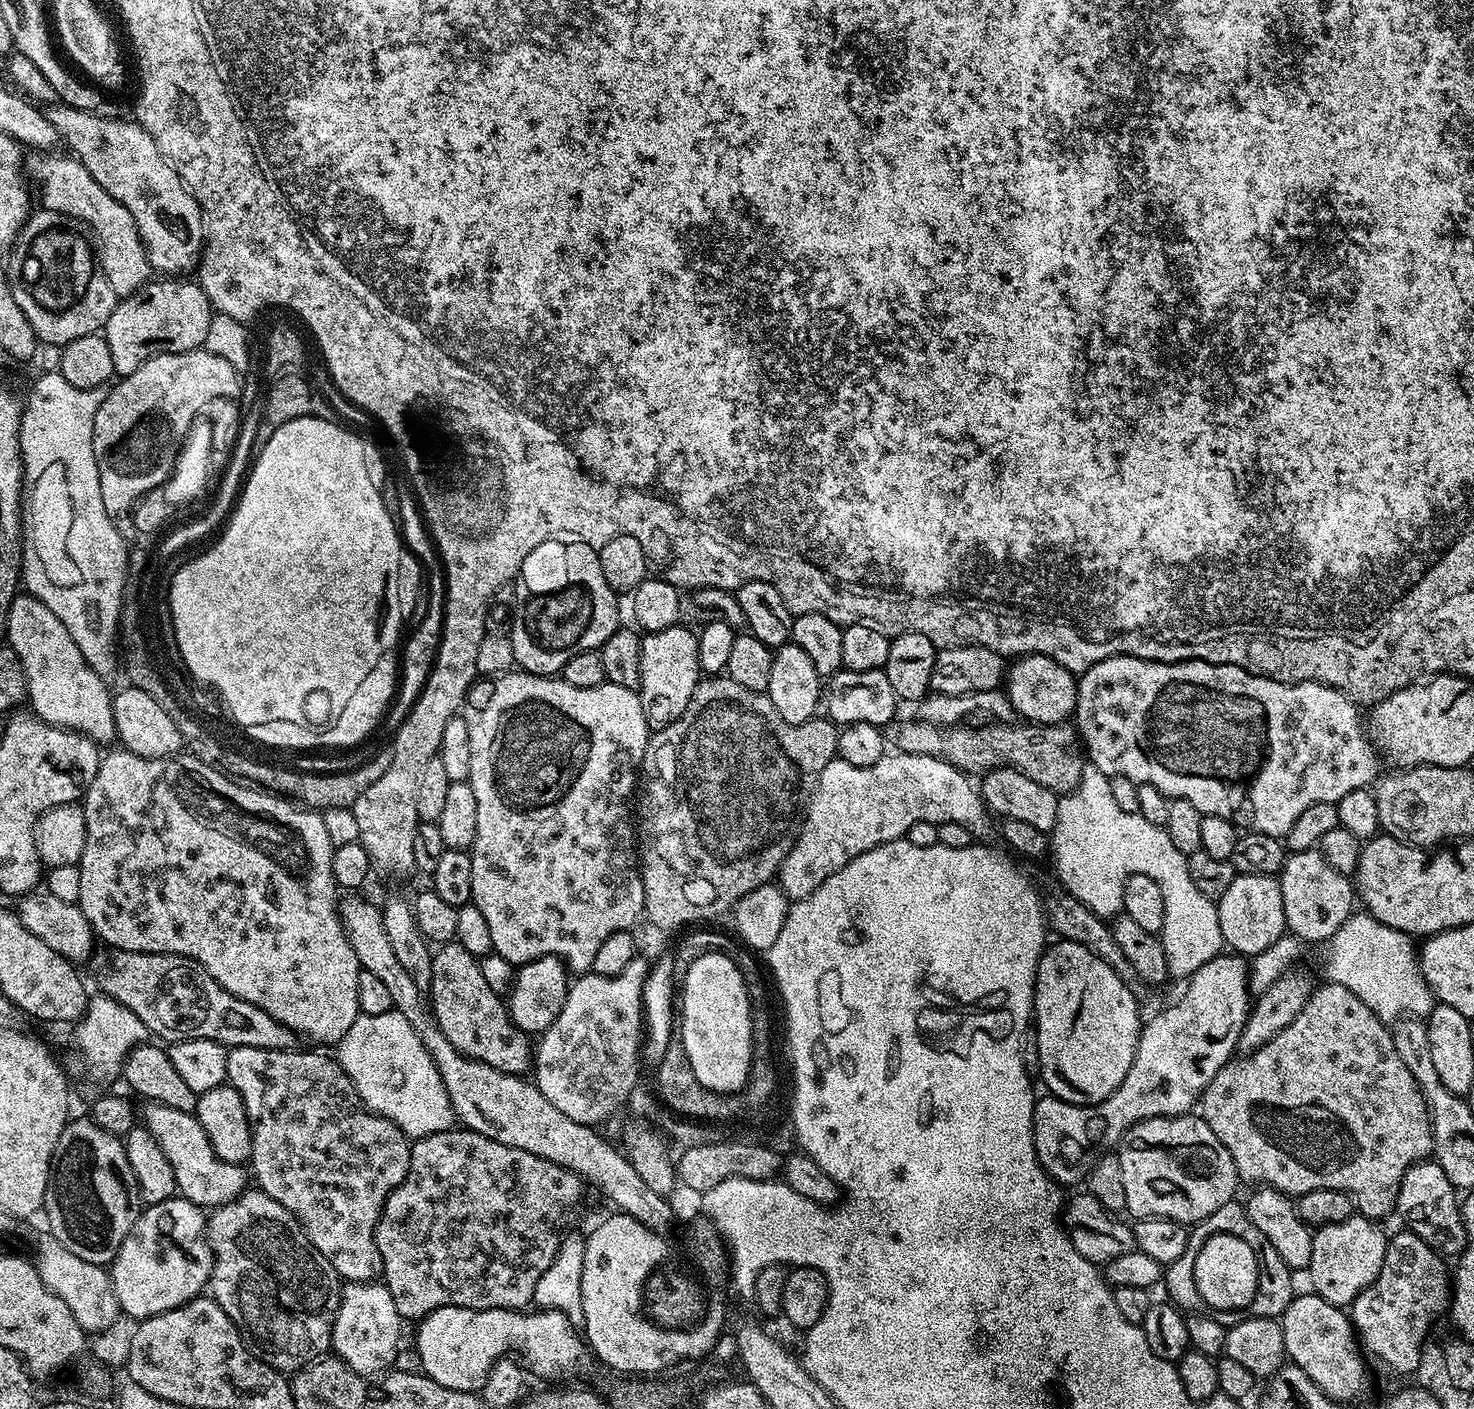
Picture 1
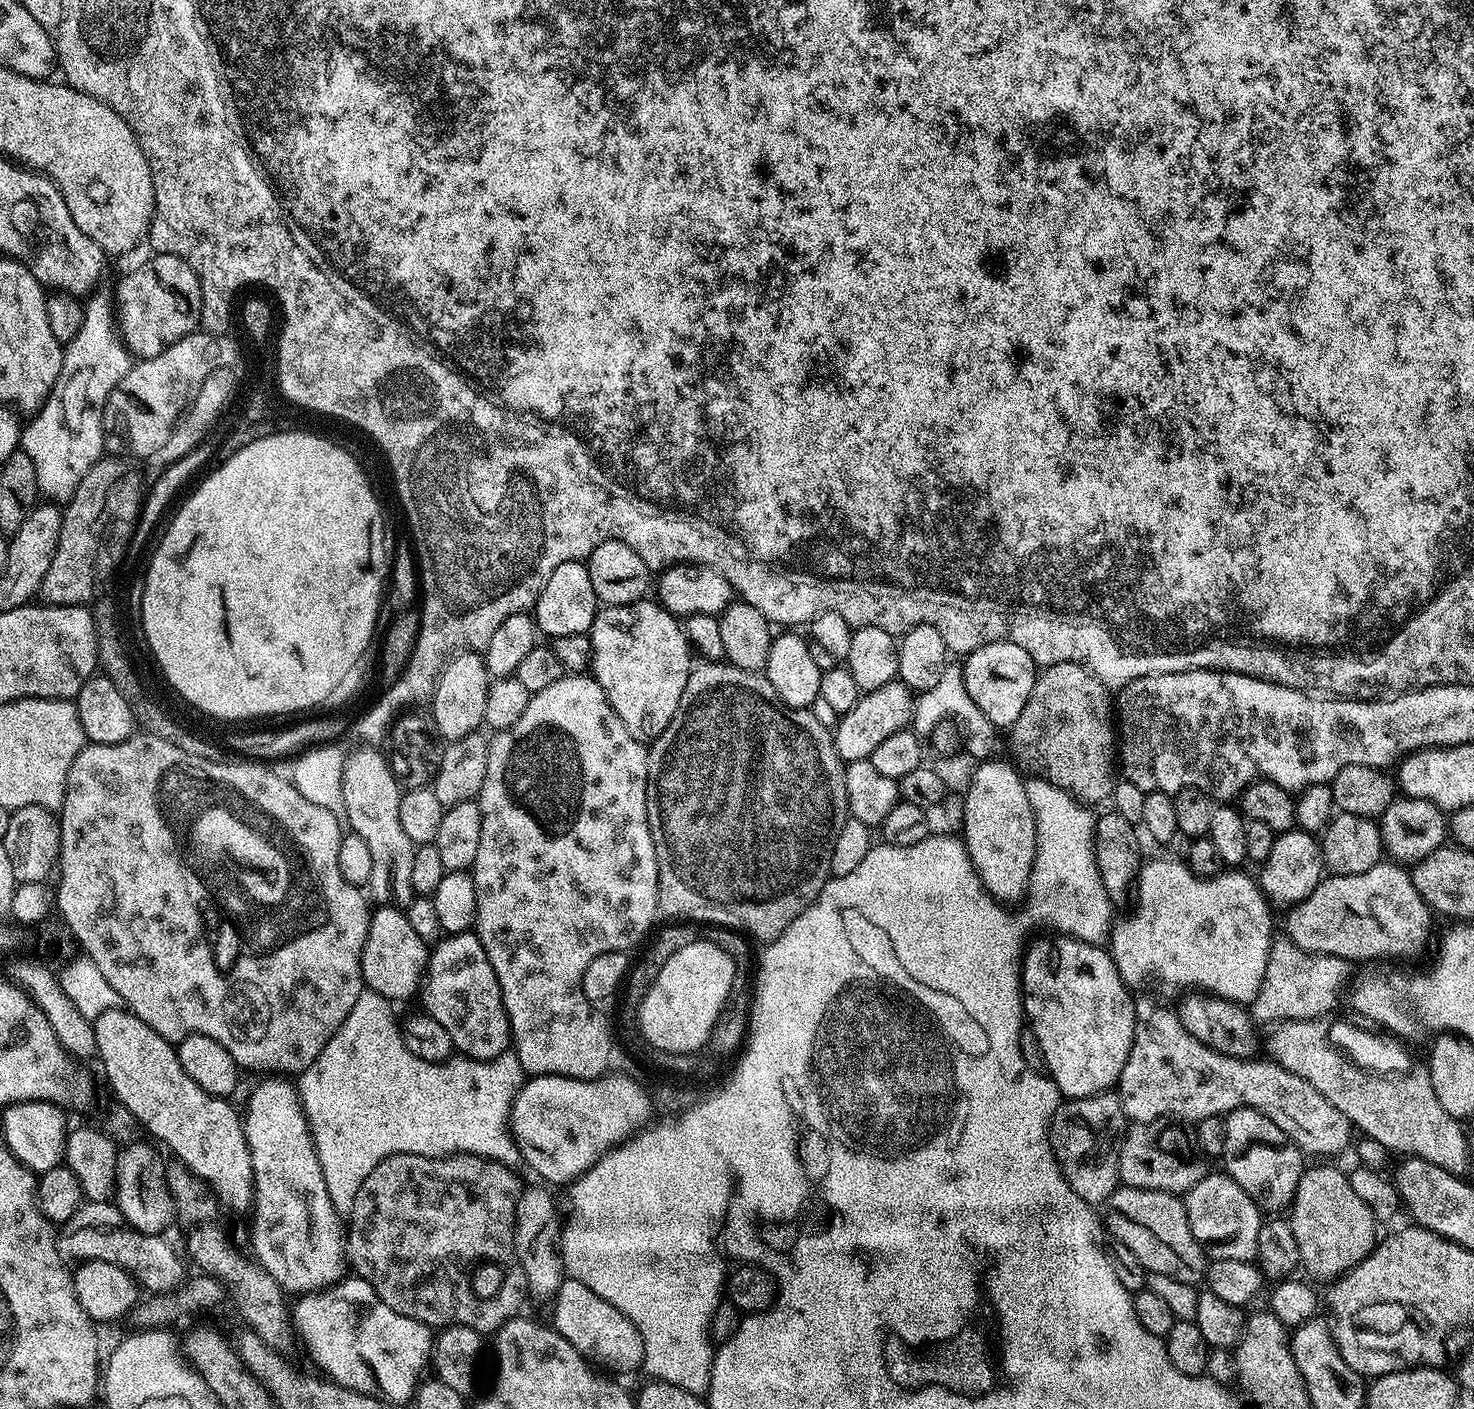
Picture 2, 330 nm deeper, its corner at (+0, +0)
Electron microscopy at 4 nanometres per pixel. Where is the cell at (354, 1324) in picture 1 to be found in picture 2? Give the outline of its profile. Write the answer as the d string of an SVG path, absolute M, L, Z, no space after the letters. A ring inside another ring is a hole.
M270 1078L274 1080L264 1080L248 1096L248 1109L243 1109L242 1123L244 1125L244 1137L250 1150L252 1159L252 1176L256 1180L256 1195L254 1197L254 1213L256 1217L252 1220L252 1248L255 1259L262 1267L269 1272L285 1293L303 1294L305 1292L319 1292L321 1288L328 1287L329 1284L335 1284L346 1272L346 1232L342 1227L342 1218L334 1210L330 1202L330 1194L326 1194L326 1178L322 1178L322 1166L318 1162L316 1147L312 1141L312 1132L308 1129L308 1120L304 1117L304 1108L300 1104L300 1093L297 1085L292 1084L288 1078Z

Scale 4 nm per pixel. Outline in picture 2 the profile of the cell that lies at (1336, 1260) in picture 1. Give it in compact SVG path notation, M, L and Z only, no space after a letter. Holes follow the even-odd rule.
M1320 1162L1317 1168L1305 1167L1300 1175L1298 1190L1290 1205L1290 1223L1294 1230L1294 1242L1298 1242L1301 1265L1316 1276L1335 1278L1344 1275L1358 1262L1372 1253L1378 1243L1376 1215L1354 1194L1348 1172L1331 1168L1331 1163Z

